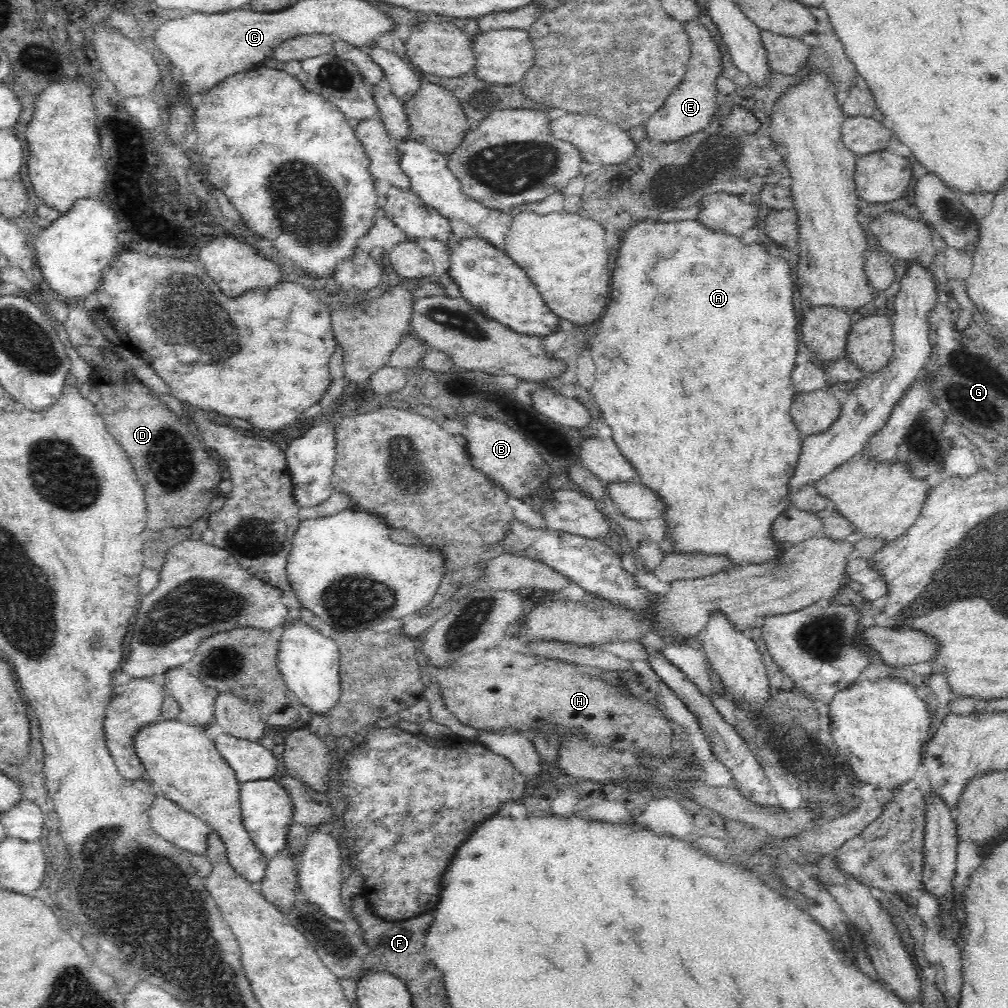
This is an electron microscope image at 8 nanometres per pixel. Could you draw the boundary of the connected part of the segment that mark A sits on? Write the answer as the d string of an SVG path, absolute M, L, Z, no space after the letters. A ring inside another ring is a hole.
M642 220L632 226L632 230L626 236L626 242L622 244L608 308L600 318L600 328L596 335L590 338L588 346L596 364L596 380L590 387L589 393L596 398L606 418L604 420L606 424L612 426L614 430L612 440L636 470L636 481L656 492L660 501L664 503L662 517L668 524L668 536L674 540L674 553L726 555L732 561L732 566L740 566L777 563L787 549L773 536L772 525L780 513L786 512L786 509L793 506L791 499L790 502L785 502L782 498L788 496L790 492L789 482L795 475L794 471L797 470L796 466L803 449L800 431L790 413L793 397L796 394L791 379L792 369L801 358L798 353L799 336L796 330L798 320L794 313L792 293L791 268L783 256L772 257L762 245L742 244L738 237L704 228L698 220L673 223ZM648 268L650 268L650 282L648 280L642 282L642 276L648 274Z

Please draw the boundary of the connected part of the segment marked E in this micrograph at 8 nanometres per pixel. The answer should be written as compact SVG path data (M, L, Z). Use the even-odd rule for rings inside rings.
M698 20L684 22L684 32L690 41L690 58L682 82L670 93L664 104L644 122L644 132L647 140L654 143L674 143L686 136L695 134L708 126L716 108L716 79L720 74L720 52L722 47L716 44L710 31Z

